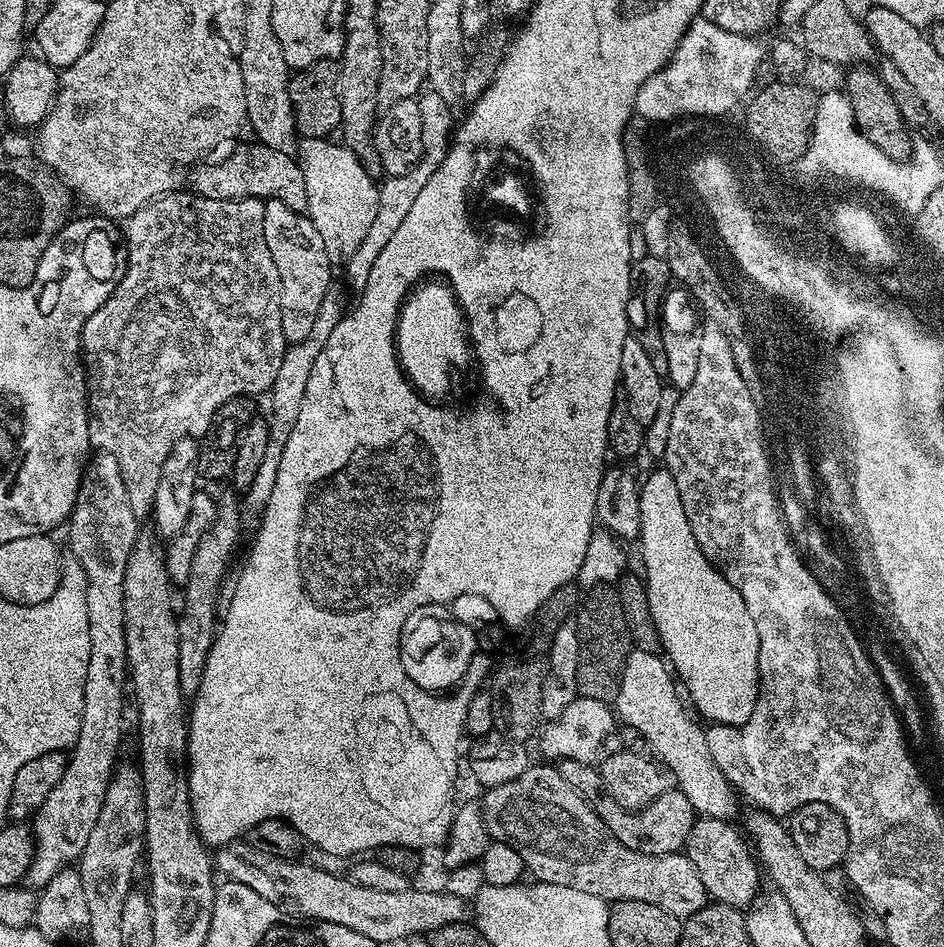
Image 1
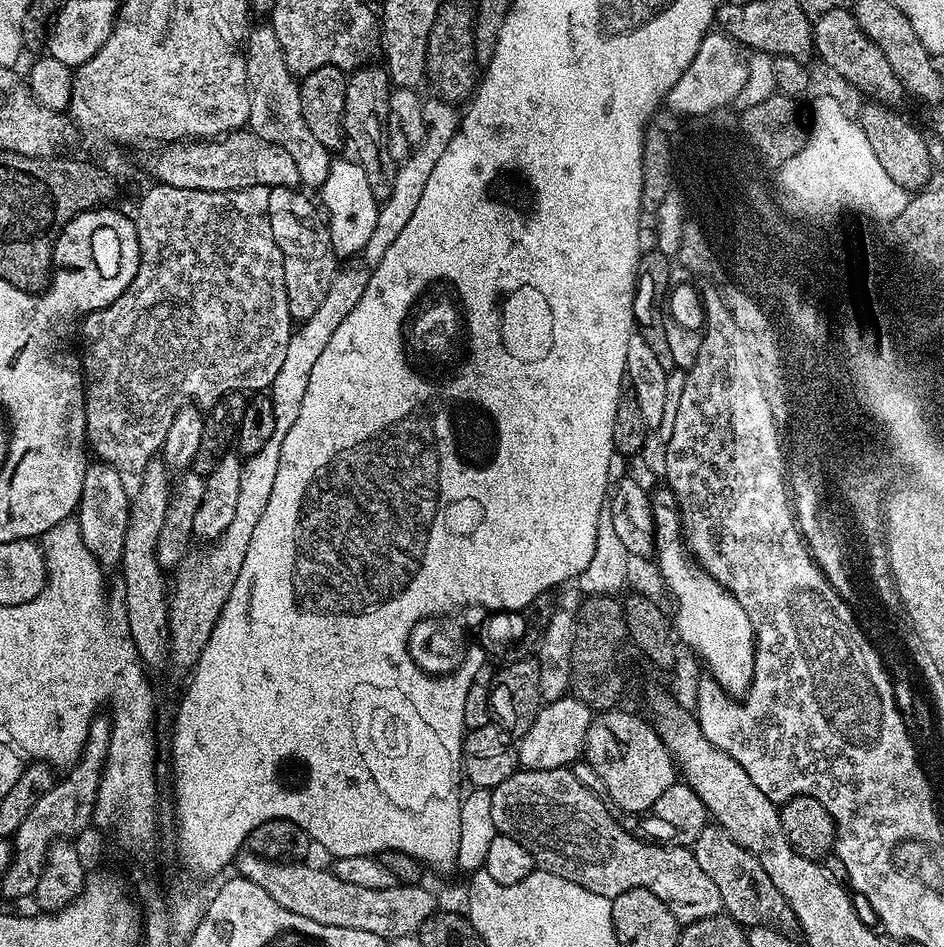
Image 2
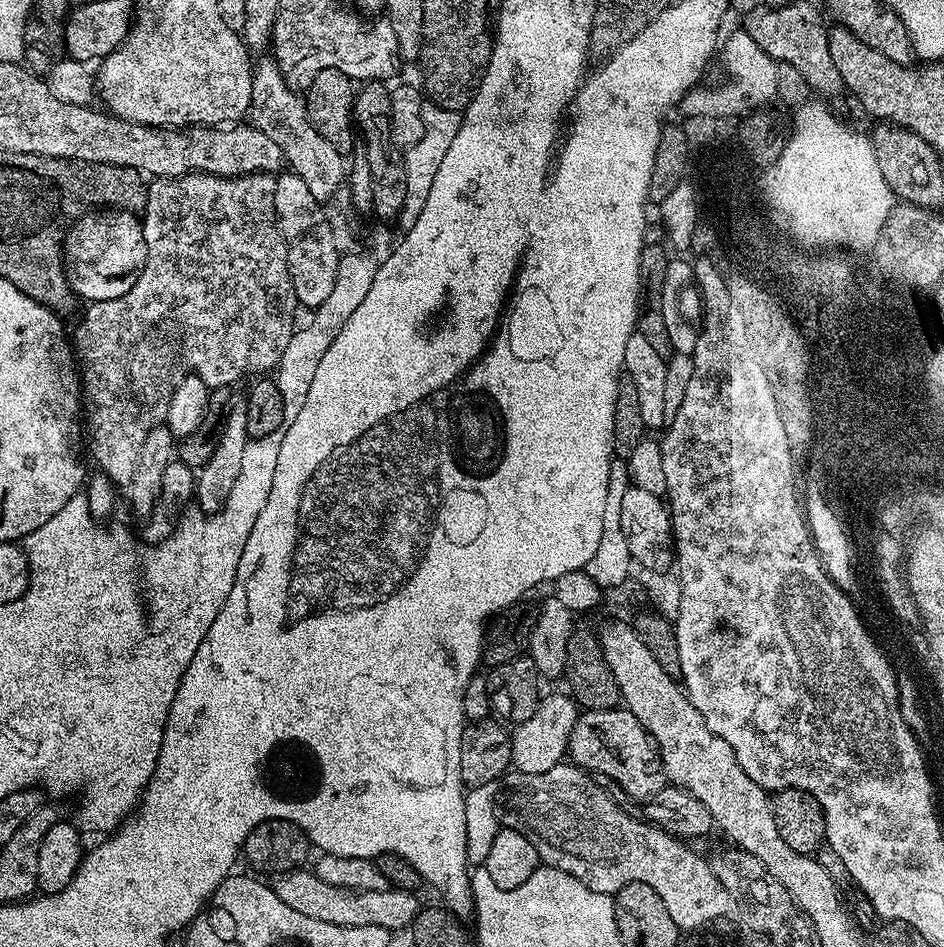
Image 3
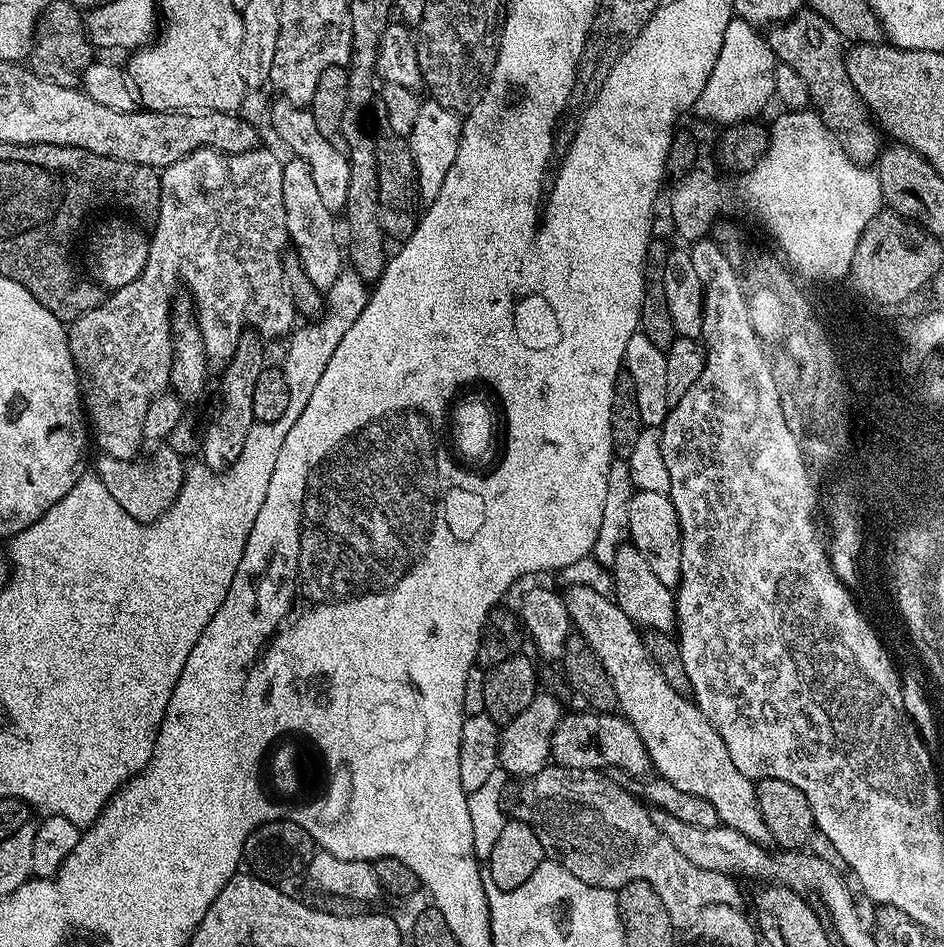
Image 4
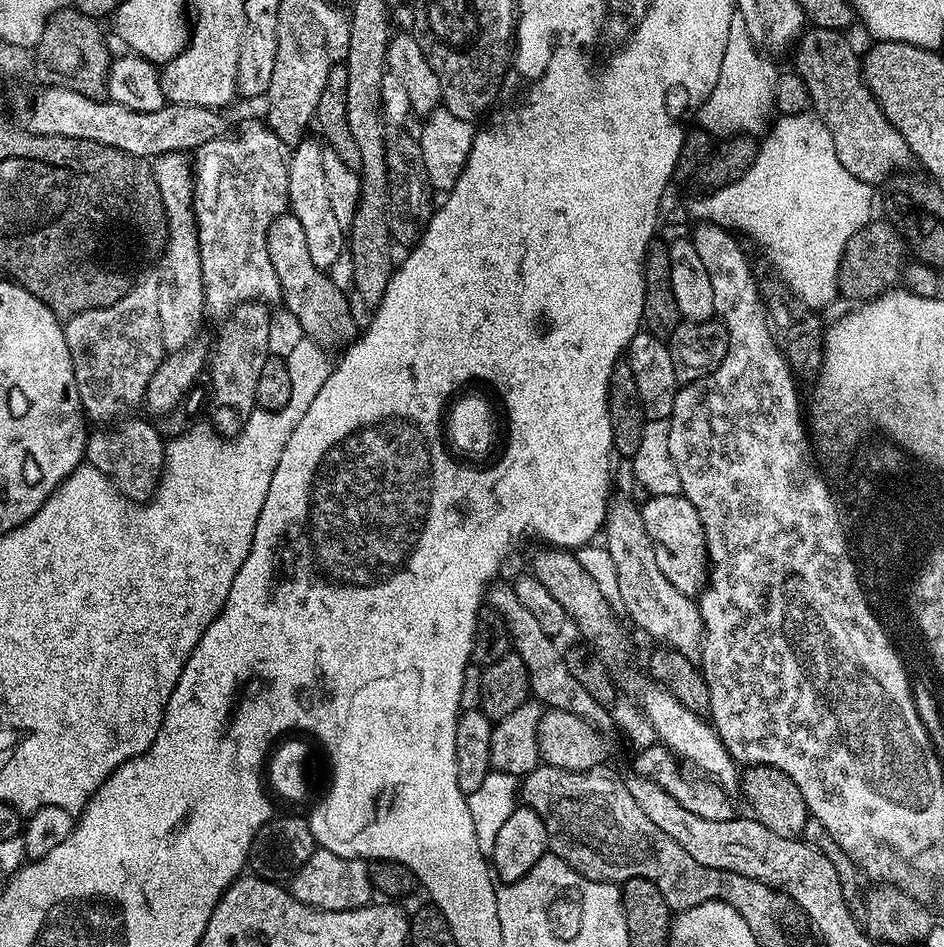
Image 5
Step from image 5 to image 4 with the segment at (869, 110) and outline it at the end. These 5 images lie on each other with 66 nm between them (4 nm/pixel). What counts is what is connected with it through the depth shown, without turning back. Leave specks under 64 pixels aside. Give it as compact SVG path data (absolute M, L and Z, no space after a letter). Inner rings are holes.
M801 10L789 20L769 27L766 39L773 54L781 64L789 64L798 72L798 78L805 80L810 104L820 113L822 122L832 131L834 138L844 147L846 154L857 164L868 166L879 157L882 151L882 132L874 123L868 105L850 82L846 72L846 41L843 36L822 18L822 14L811 10Z

